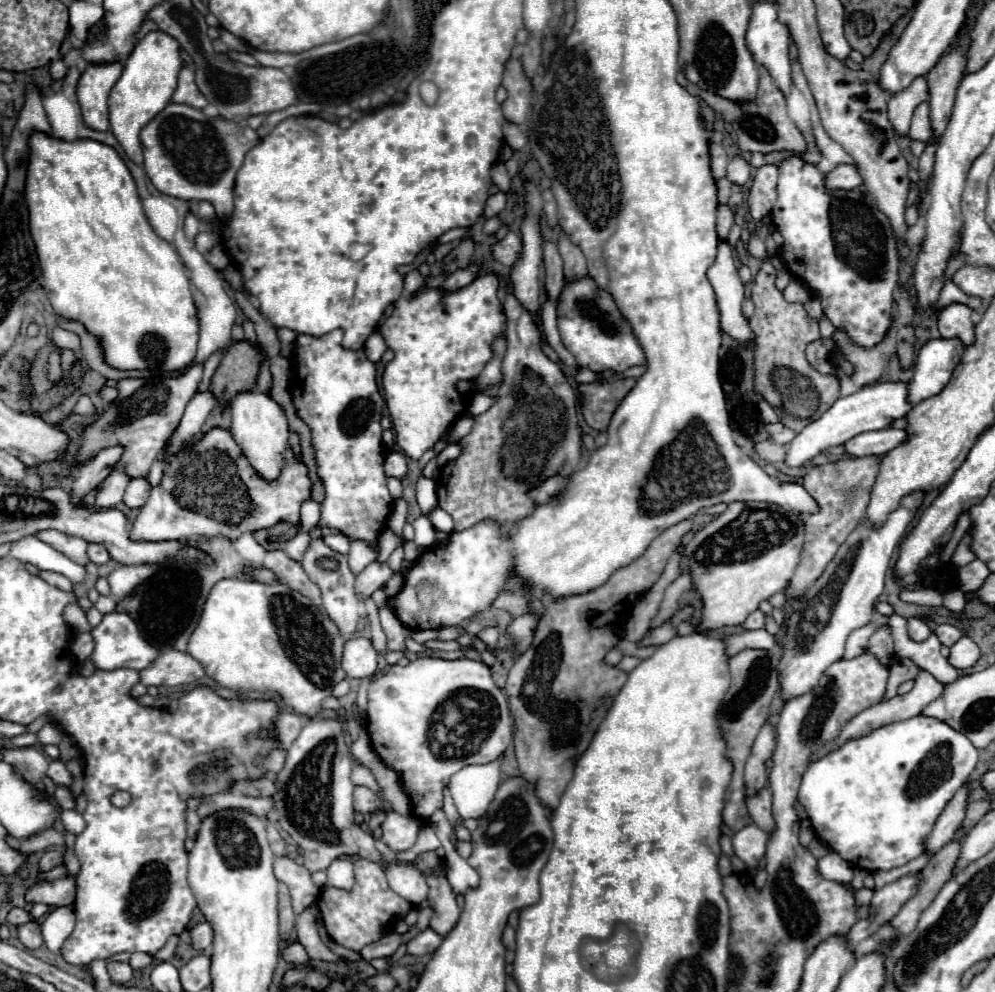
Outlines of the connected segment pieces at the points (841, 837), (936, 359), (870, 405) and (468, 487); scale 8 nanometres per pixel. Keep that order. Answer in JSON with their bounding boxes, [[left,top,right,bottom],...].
[[798,714,978,870],[910,338,964,404],[786,382,914,466],[438,294,582,538]]

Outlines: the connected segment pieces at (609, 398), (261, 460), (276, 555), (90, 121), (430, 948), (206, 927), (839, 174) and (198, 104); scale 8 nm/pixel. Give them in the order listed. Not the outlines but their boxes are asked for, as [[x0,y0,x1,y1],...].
[[578,378,636,430],[232,390,288,478],[264,550,320,600],[76,62,122,130],[408,928,442,956],[192,922,214,950],[826,164,864,190],[172,66,208,108]]

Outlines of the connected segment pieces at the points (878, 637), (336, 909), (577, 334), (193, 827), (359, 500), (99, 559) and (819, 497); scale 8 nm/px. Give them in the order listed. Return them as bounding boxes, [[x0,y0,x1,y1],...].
[[868,626,894,666],[316,858,414,952],[556,278,644,372],[188,810,202,840],[292,330,392,542],[88,546,110,564],[786,456,880,600]]

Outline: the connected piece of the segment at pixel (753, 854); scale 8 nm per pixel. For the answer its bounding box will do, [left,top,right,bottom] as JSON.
[732,824,768,866]

